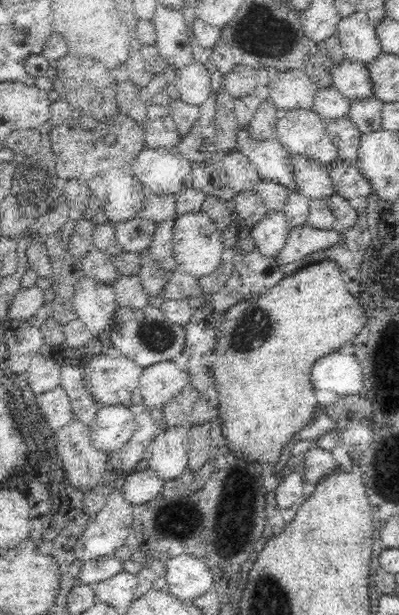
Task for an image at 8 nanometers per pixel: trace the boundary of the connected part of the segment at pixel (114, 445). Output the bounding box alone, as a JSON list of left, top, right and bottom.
[91,406,136,454]

